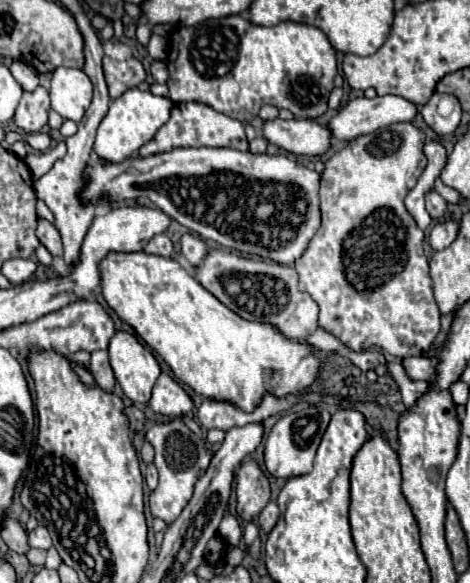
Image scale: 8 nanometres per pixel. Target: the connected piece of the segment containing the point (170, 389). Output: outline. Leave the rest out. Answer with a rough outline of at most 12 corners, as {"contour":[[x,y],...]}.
{"contour":[[166,373],[148,403],[154,413],[180,417],[192,411],[190,395]]}

